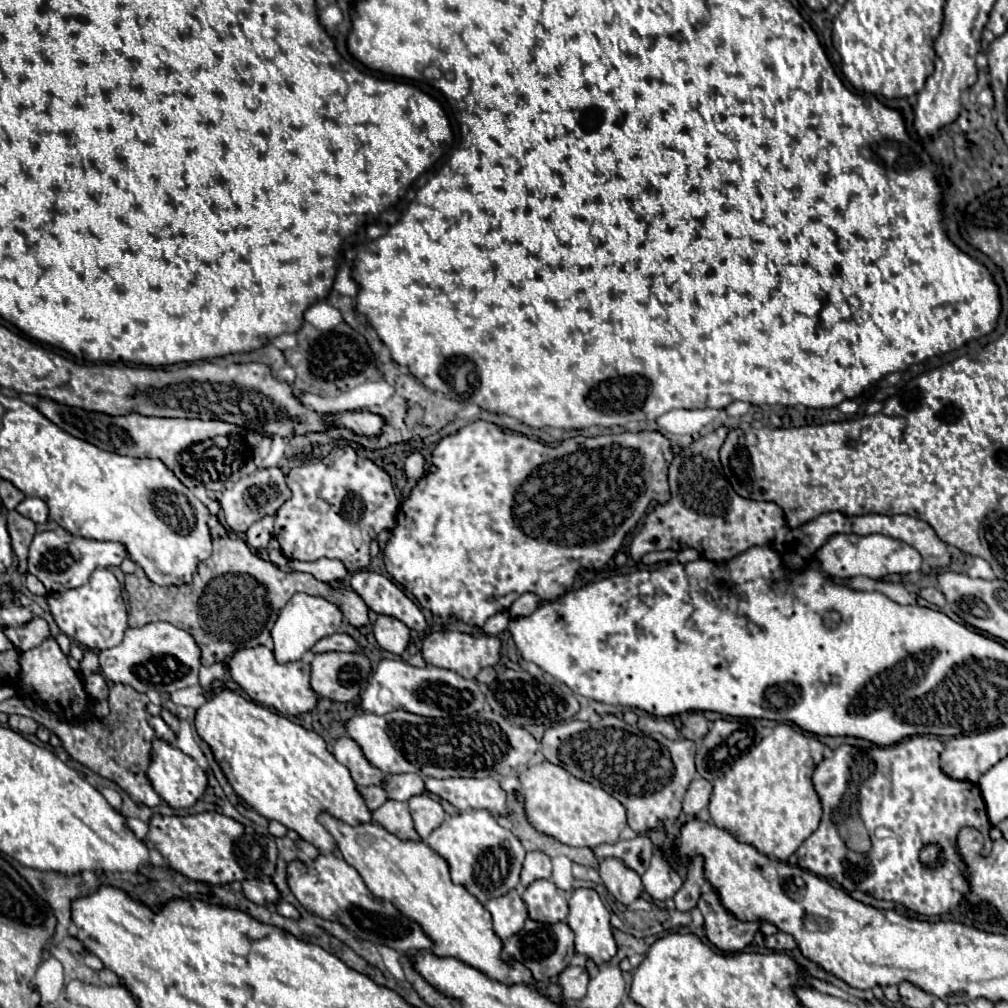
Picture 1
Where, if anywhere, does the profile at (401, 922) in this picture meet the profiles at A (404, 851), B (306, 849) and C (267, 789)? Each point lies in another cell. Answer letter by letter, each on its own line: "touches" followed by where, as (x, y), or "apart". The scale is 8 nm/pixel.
A: touches (387, 900)
B: touches (306, 860)
C: touches (330, 853)

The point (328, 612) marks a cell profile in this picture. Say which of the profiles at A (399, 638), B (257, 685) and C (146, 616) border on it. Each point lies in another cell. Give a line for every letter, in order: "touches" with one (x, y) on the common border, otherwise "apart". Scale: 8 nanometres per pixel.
A: apart
B: touches (283, 662)
C: touches (307, 594)

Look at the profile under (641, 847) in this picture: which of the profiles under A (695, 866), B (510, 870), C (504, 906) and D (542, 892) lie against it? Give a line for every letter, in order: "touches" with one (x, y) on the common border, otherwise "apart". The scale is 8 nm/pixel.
A: apart
B: apart
C: apart
D: apart

